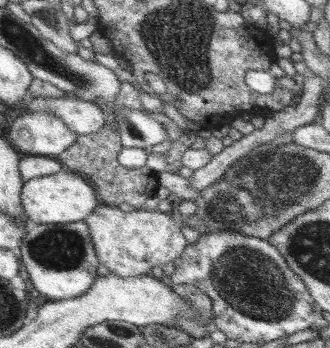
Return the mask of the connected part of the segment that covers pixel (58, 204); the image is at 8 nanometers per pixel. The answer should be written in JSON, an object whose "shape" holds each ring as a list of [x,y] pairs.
{"shape":[[[69,169],[30,179],[23,185],[20,198],[25,216],[33,224],[69,224],[84,221],[99,205],[91,183]]]}

